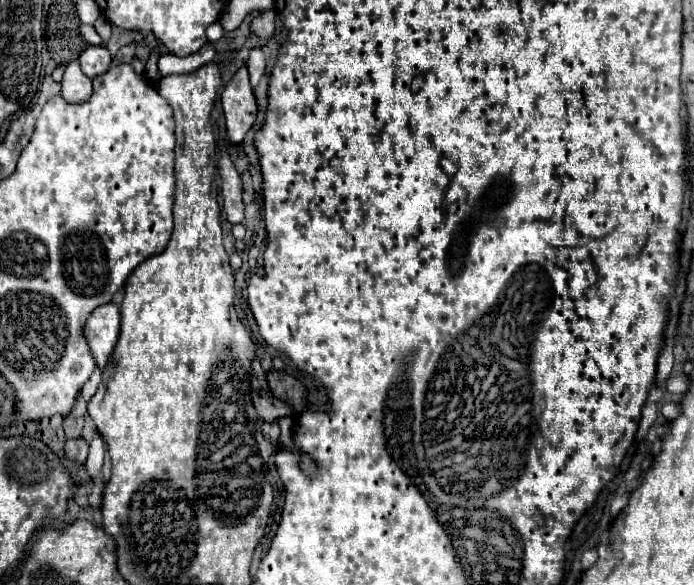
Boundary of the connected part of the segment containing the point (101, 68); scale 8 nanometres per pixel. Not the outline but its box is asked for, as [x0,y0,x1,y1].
[78,45,112,77]

